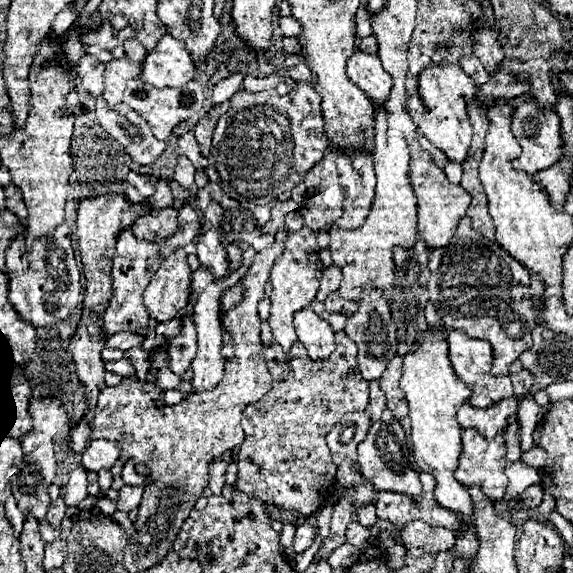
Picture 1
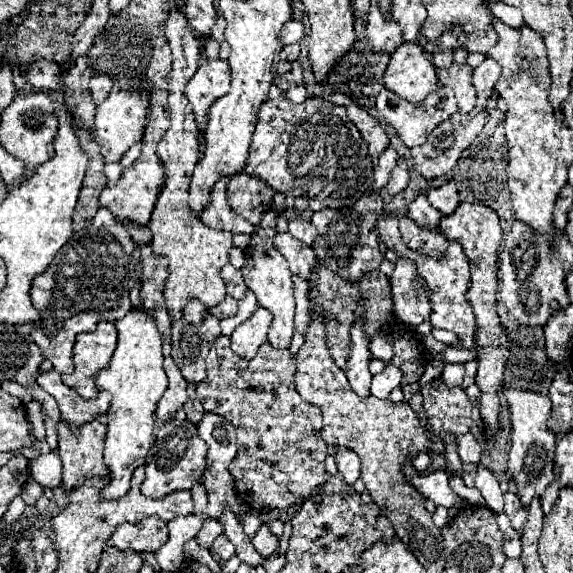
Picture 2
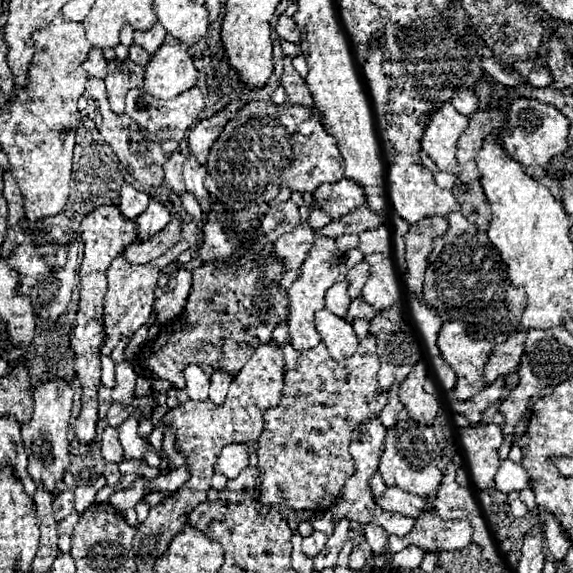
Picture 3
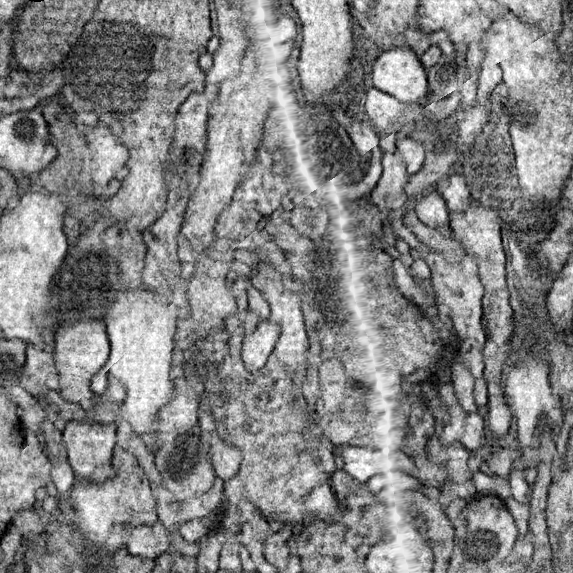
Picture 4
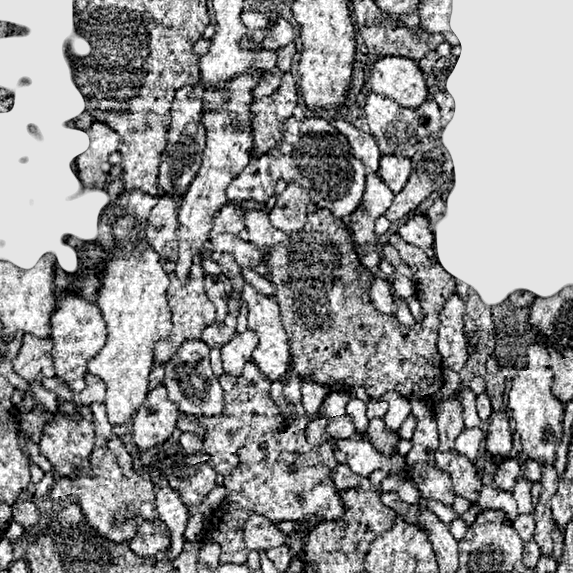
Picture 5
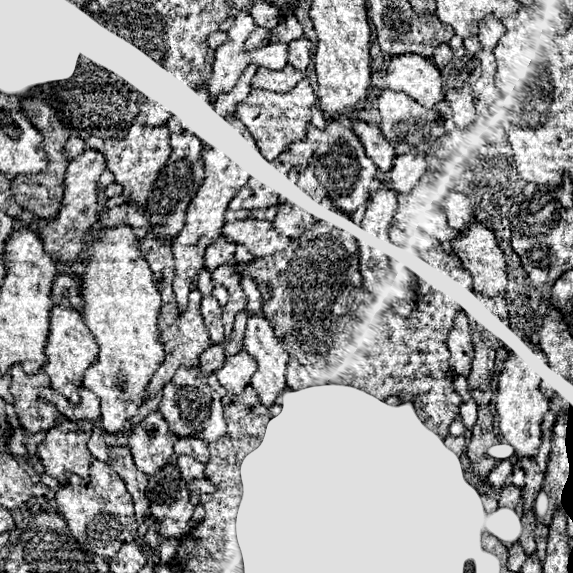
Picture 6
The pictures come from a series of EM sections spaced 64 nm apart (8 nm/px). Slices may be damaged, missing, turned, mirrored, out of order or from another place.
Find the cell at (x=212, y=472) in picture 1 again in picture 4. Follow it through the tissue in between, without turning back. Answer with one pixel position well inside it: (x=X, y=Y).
(x=360, y=463)

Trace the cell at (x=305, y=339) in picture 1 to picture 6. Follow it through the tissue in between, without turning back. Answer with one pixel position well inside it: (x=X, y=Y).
(x=236, y=375)

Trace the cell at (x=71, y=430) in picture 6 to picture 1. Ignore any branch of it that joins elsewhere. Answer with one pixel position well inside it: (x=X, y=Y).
(x=482, y=463)

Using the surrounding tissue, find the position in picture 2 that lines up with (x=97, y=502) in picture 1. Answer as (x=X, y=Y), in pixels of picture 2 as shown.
(x=468, y=497)

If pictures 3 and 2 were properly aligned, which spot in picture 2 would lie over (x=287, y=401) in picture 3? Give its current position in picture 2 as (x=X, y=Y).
(x=296, y=405)

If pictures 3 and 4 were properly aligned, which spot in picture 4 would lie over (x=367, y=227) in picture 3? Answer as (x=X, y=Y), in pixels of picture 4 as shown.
(x=213, y=247)

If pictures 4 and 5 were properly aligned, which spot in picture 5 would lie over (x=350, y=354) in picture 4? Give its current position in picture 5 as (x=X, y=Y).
(x=328, y=354)

